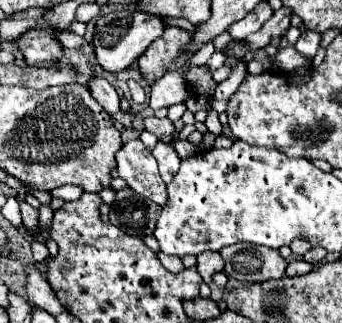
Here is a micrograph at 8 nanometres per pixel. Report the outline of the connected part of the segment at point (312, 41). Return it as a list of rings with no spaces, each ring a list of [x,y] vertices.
[[[303,32],[301,34],[301,38],[297,40],[297,44],[295,44],[295,48],[297,48],[297,52],[301,54],[301,56],[305,56],[307,60],[313,60],[315,58],[315,54],[317,54],[317,50],[319,50],[319,40],[321,40],[321,34],[319,32]]]

